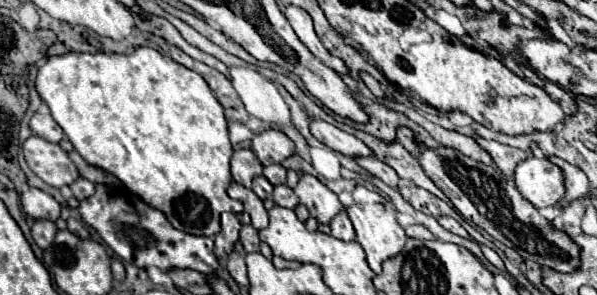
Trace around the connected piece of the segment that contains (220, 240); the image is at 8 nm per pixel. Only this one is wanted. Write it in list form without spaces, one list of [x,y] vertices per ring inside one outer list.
[[[223,214],[221,216],[221,232],[215,234],[215,254],[219,258],[227,258],[235,246],[235,242],[239,240],[239,230],[241,230],[241,222],[237,220],[235,214]]]

